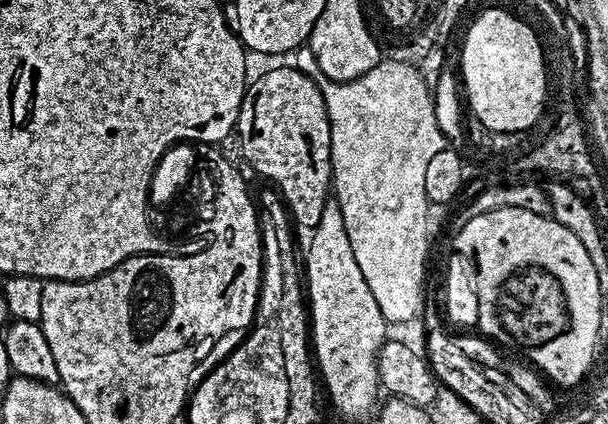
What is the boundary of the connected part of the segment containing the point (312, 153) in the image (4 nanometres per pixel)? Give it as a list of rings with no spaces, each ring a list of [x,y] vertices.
[[[271,68],[254,77],[239,107],[238,136],[244,158],[276,184],[292,221],[313,230],[333,192],[331,123],[317,80],[299,68]]]

